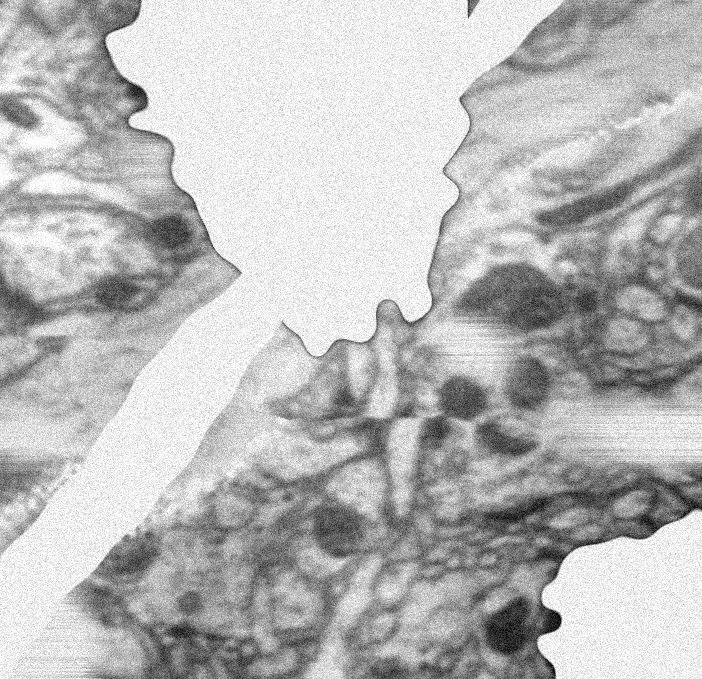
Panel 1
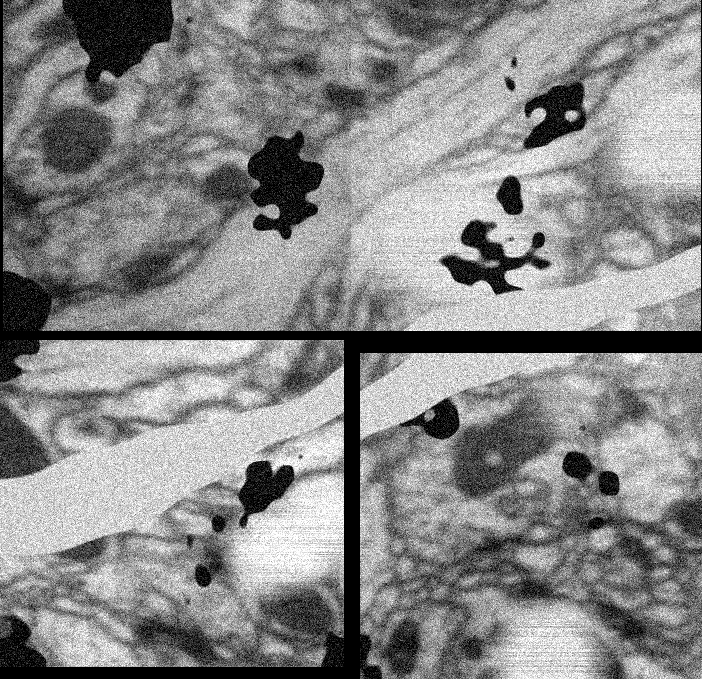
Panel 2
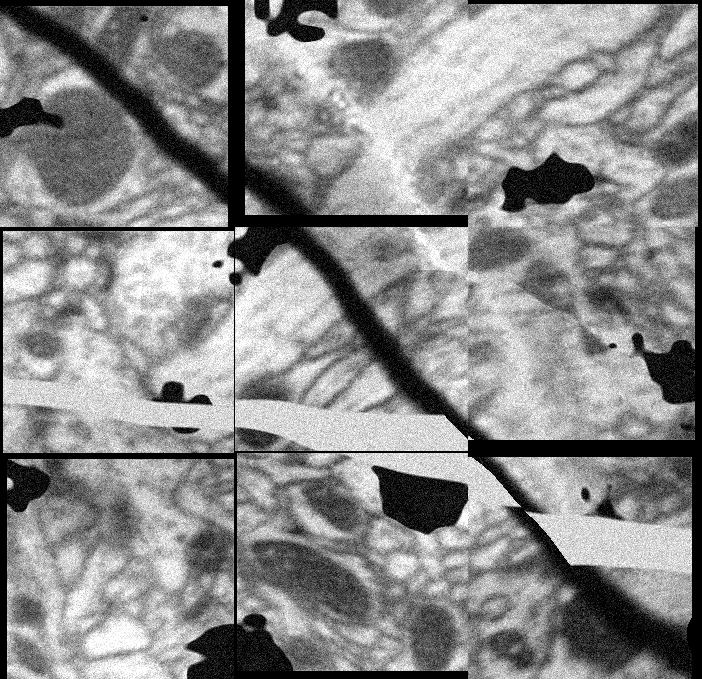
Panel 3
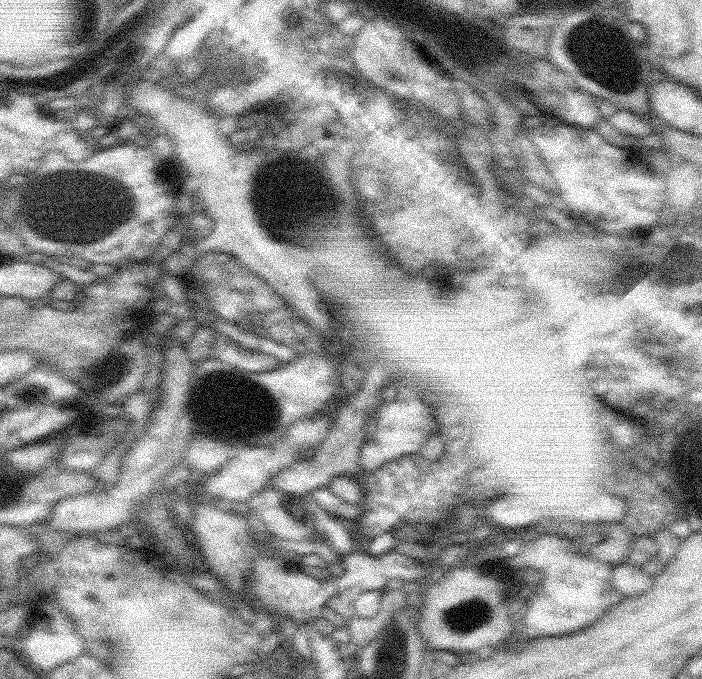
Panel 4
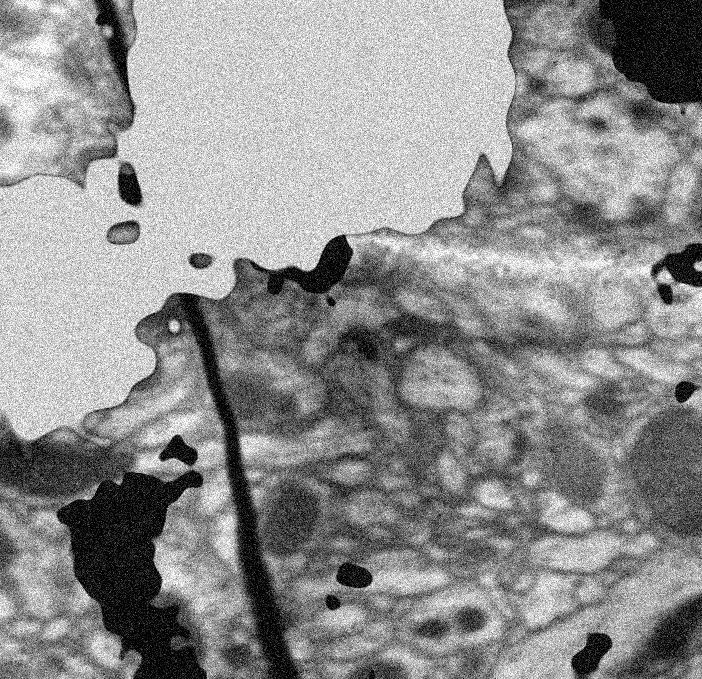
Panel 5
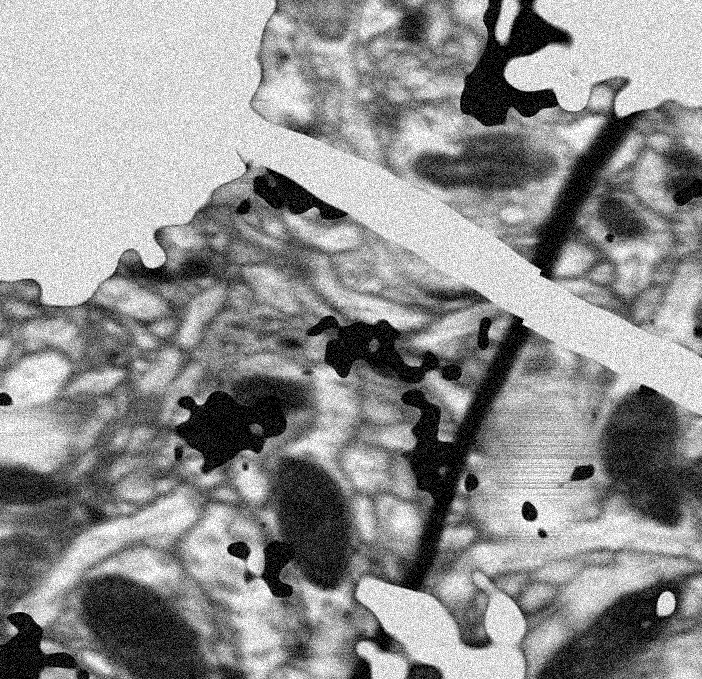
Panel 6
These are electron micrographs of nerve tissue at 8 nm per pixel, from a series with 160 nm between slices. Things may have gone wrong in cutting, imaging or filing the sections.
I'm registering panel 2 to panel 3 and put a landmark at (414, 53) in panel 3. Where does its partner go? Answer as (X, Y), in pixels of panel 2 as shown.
(437, 76)

